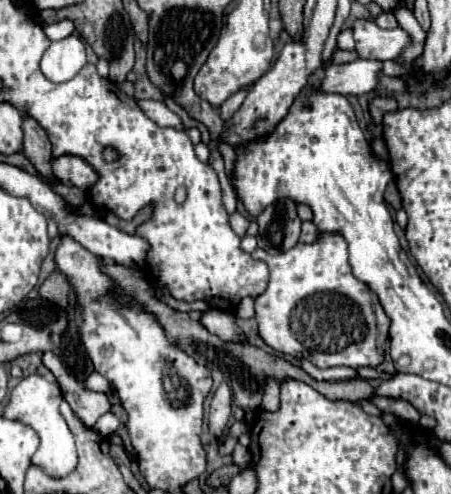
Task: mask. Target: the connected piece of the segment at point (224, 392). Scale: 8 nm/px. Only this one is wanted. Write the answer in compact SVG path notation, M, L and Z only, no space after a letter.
M222 382L212 398L212 404L210 404L210 418L208 418L208 424L210 424L210 432L212 434L222 434L224 428L226 428L226 422L228 422L228 416L230 416L230 402L232 402L232 394L230 394L230 388L226 382Z

